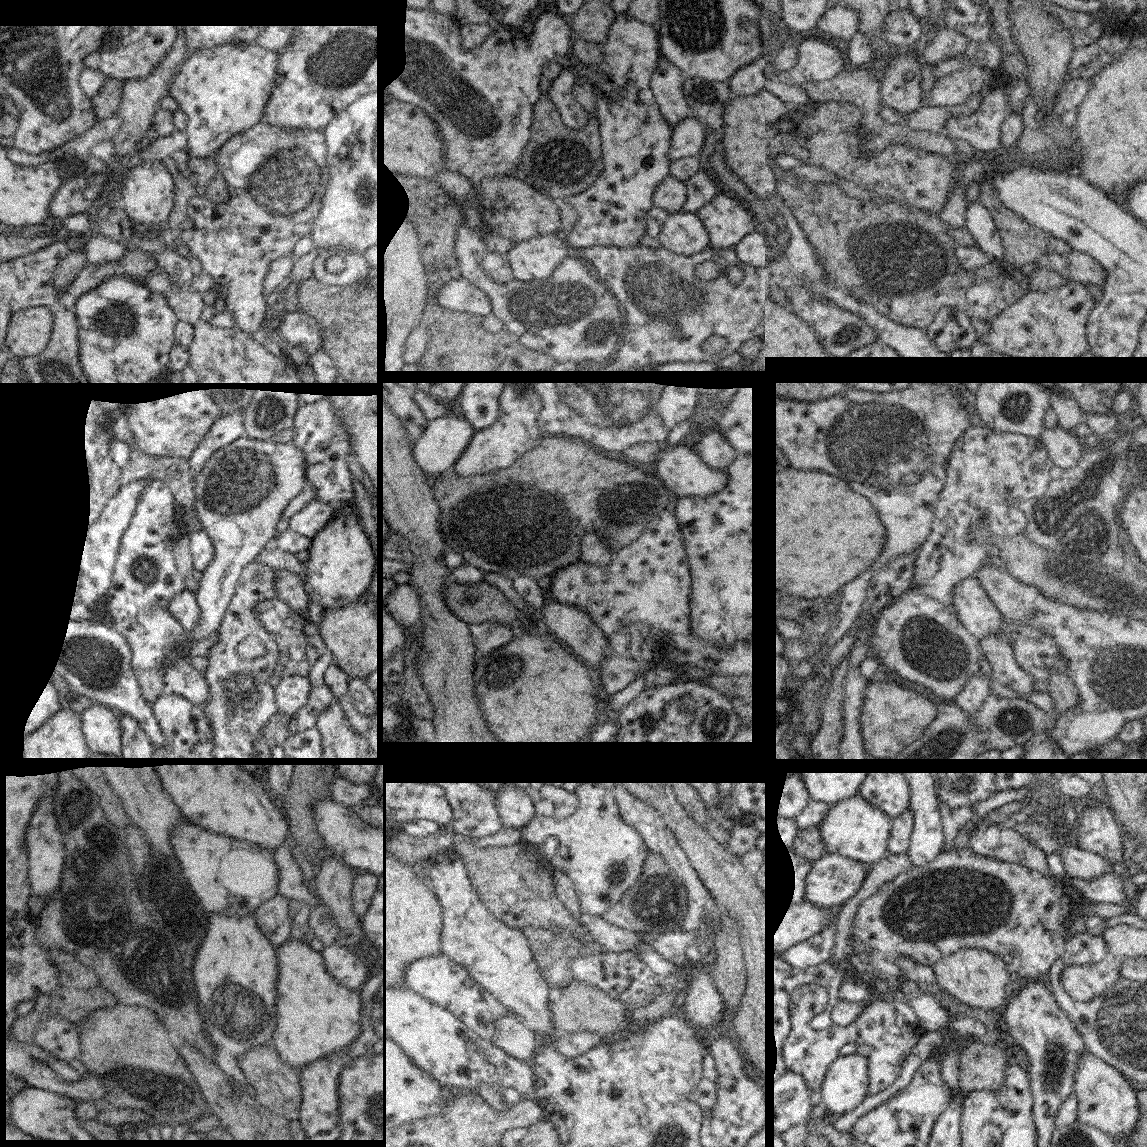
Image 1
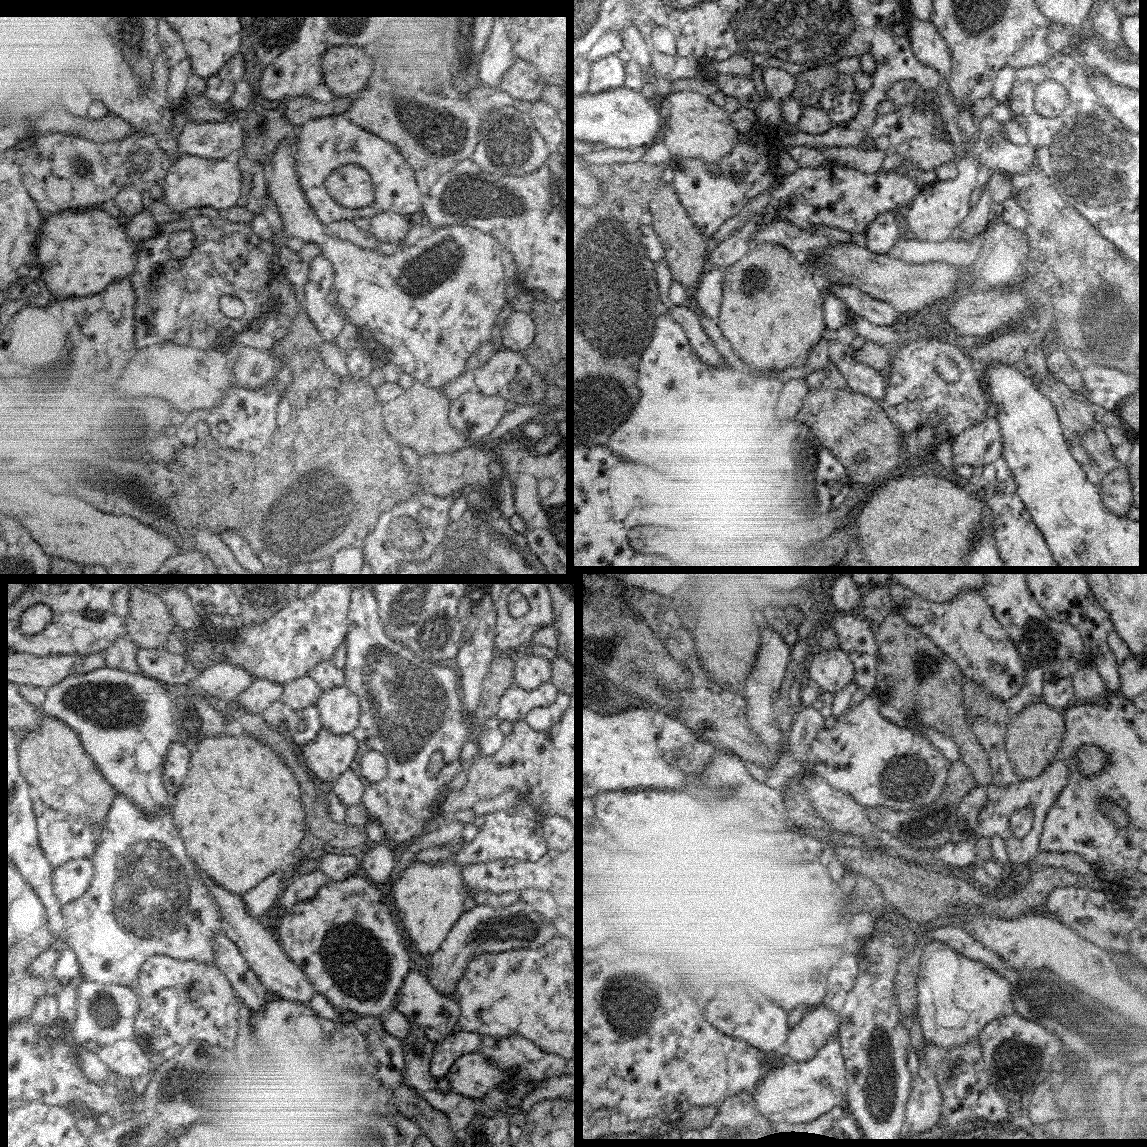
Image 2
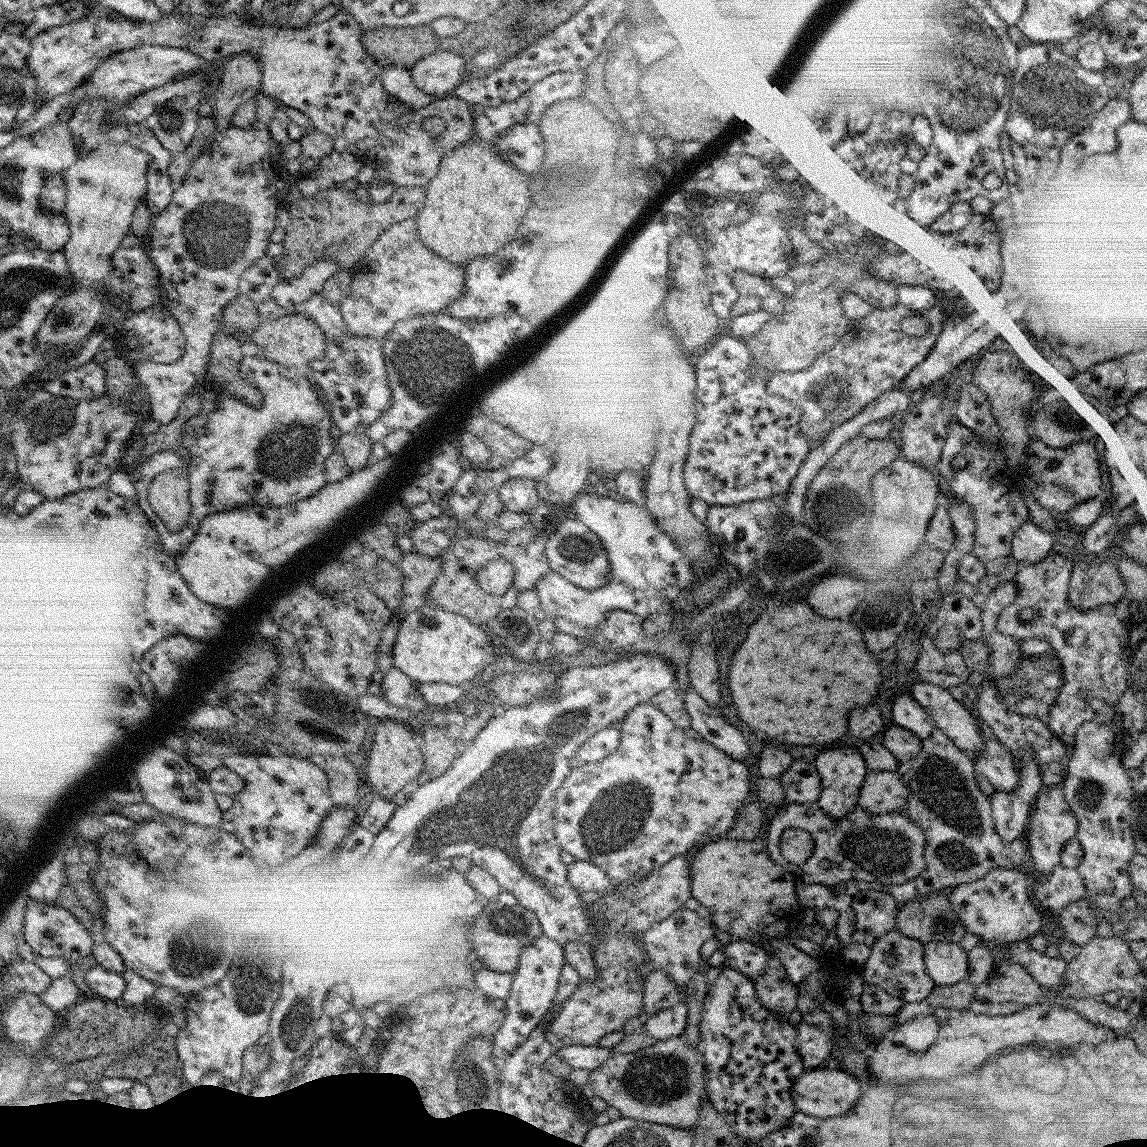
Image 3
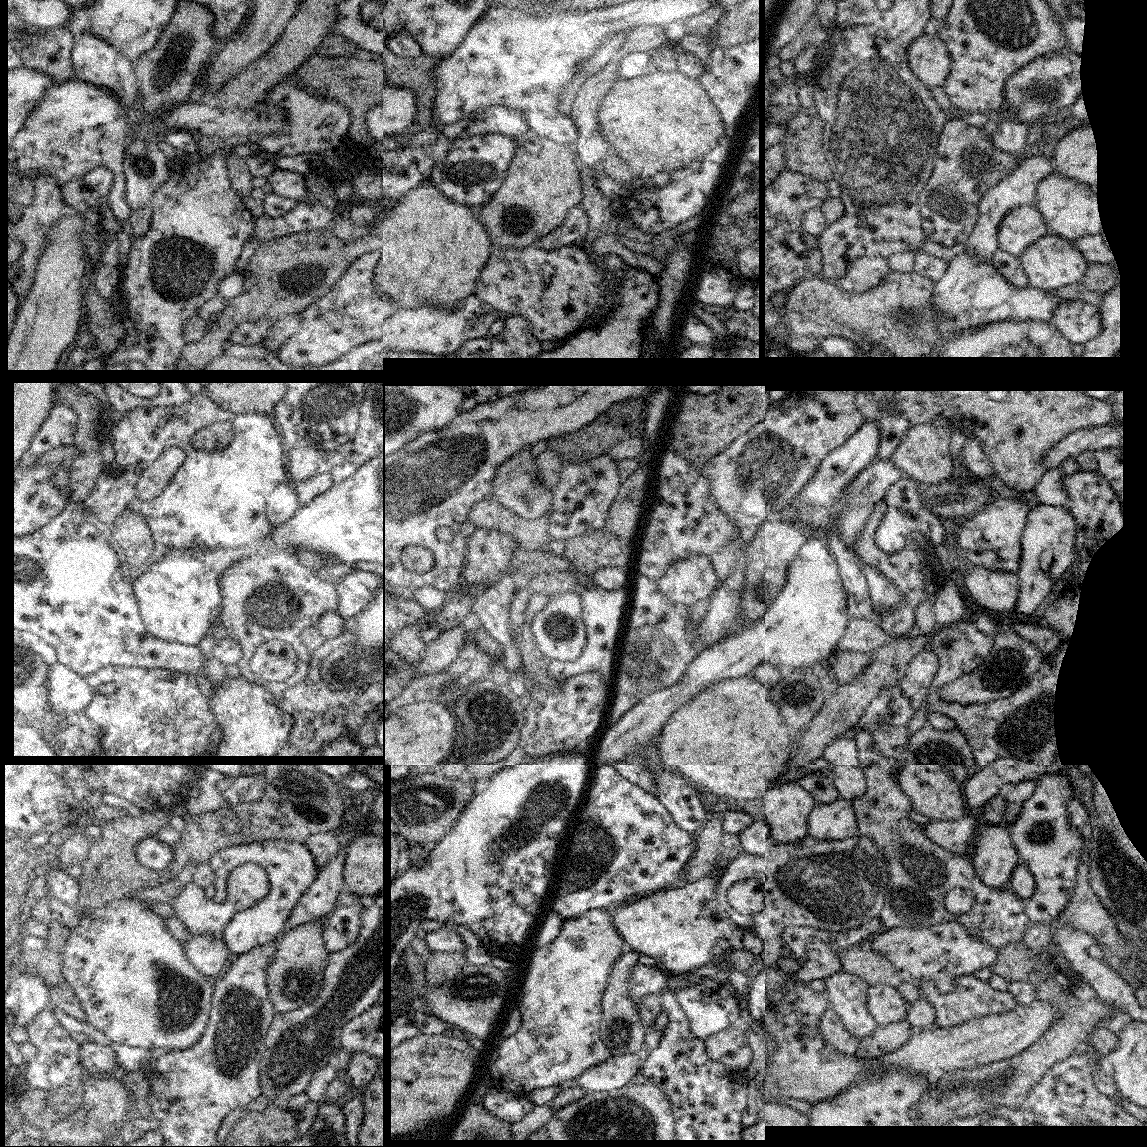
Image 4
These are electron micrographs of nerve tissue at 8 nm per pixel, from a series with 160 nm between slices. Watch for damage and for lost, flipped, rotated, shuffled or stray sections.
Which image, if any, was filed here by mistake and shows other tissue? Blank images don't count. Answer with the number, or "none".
none

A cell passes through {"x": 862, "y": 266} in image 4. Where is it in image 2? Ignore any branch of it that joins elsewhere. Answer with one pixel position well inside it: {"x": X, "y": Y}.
{"x": 927, "y": 44}

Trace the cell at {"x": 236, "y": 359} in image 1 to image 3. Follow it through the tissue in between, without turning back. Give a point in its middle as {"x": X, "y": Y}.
{"x": 166, "y": 935}

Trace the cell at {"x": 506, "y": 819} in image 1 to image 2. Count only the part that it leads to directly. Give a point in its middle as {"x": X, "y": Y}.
{"x": 833, "y": 669}

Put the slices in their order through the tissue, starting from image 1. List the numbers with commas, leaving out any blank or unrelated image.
1, 2, 4, 3

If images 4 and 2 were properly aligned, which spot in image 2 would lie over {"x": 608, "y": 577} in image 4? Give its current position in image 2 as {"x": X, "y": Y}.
{"x": 57, "y": 960}

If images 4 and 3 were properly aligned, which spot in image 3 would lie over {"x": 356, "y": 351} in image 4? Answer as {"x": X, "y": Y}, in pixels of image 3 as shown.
{"x": 393, "y": 326}

